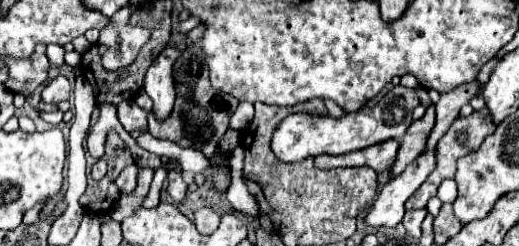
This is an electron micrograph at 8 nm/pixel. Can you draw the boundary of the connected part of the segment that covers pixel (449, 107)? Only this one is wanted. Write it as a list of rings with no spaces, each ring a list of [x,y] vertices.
[[[475,81],[475,83],[467,83],[467,85],[461,85],[461,87],[455,87],[453,91],[441,95],[441,99],[435,103],[435,127],[433,127],[433,131],[431,131],[429,139],[427,139],[425,151],[433,151],[435,149],[437,141],[451,127],[451,123],[459,117],[461,105],[469,103],[471,97],[479,95],[479,89],[481,89],[481,85]]]

